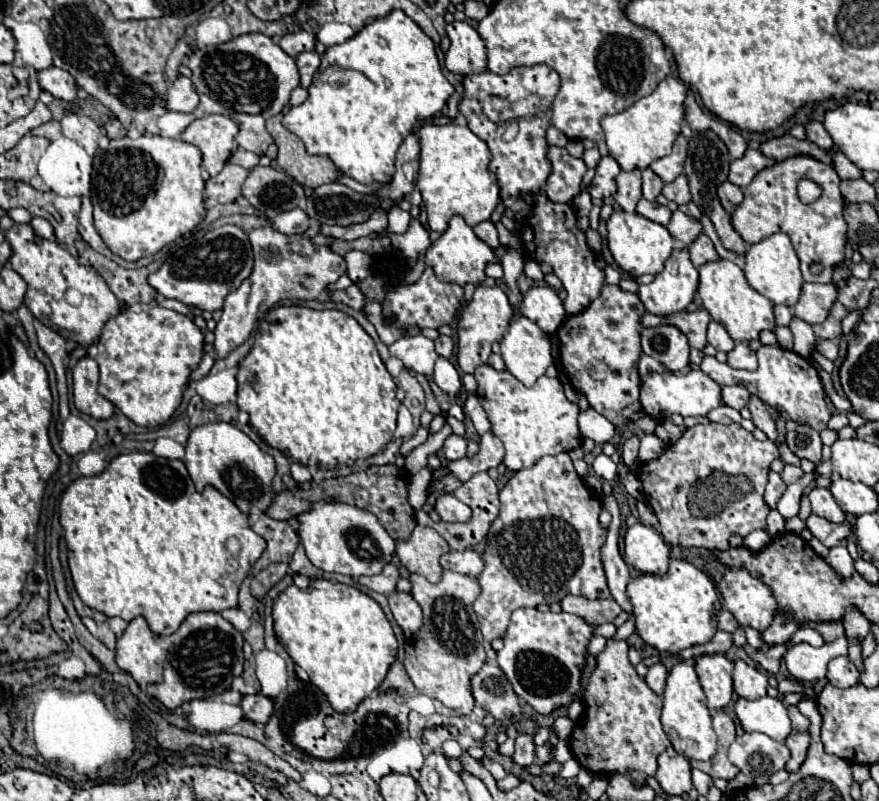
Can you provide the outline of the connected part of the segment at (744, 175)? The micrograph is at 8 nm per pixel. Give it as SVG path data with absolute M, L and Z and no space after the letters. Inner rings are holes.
M748 149L742 159L732 161L728 181L734 183L734 185L738 185L738 187L746 187L746 185L750 185L750 181L756 177L756 173L760 173L762 169L772 167L772 165L776 165L774 159L762 155L762 153L756 151L756 149Z

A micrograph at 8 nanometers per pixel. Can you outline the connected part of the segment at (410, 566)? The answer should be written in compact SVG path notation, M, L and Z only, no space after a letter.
M416 525L408 541L396 543L396 553L402 565L410 573L418 573L426 577L430 583L438 583L442 579L440 557L448 553L448 549L450 549L448 543L442 539L438 531L420 525Z

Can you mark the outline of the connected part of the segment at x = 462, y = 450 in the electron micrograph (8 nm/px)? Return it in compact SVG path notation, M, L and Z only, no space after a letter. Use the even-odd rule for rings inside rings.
M450 435L450 437L444 441L442 453L444 453L444 457L446 457L448 461L466 457L466 453L468 453L468 439L466 439L466 437L460 437L460 435Z

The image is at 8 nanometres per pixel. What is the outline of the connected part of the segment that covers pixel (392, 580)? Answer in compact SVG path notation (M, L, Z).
M386 565L386 569L380 573L380 575L372 575L372 577L358 577L358 583L372 589L372 591L378 591L378 593L392 593L396 589L396 583L400 579L400 569L396 565Z

